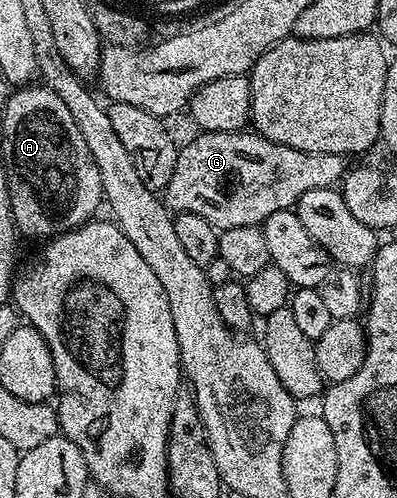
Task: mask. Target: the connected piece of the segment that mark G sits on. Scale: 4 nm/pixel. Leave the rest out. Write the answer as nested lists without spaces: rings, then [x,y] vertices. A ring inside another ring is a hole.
[[[253,129],[201,131],[177,152],[175,173],[165,186],[163,202],[173,213],[196,213],[226,231],[235,225],[264,224],[271,213],[296,208],[303,193],[337,187],[347,174],[346,156],[307,153],[264,139]]]

